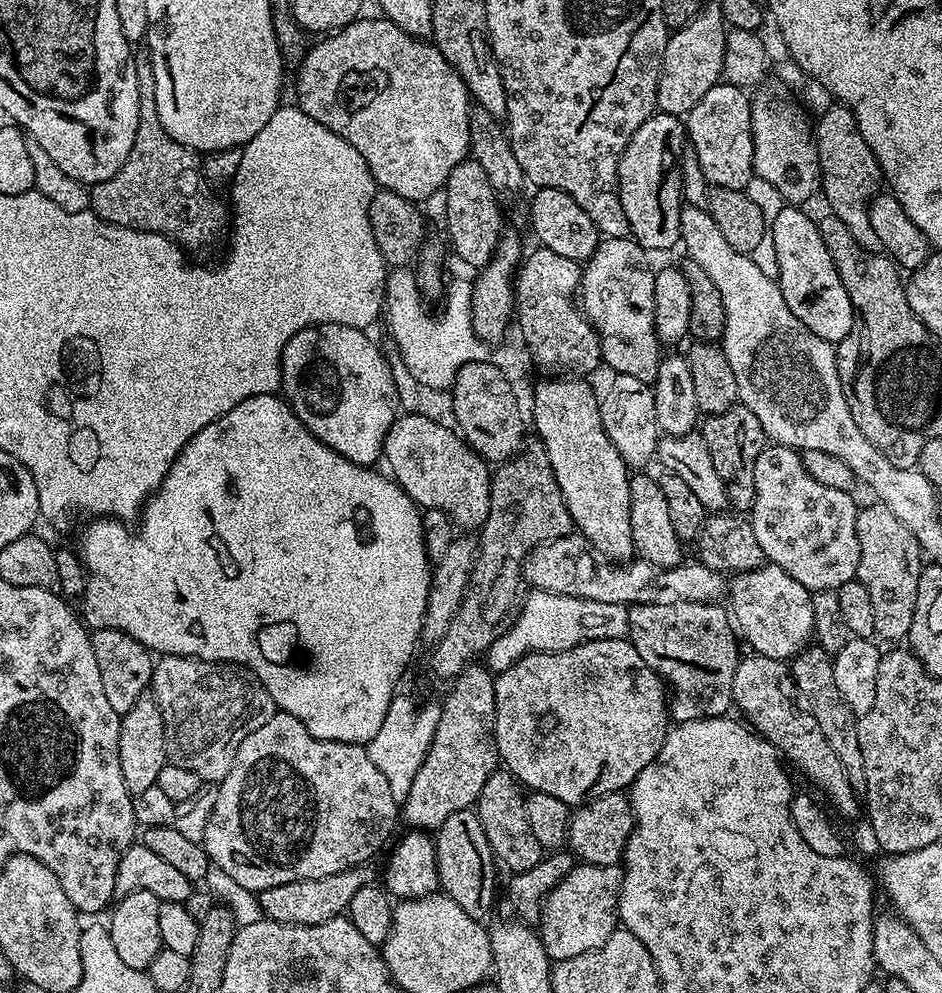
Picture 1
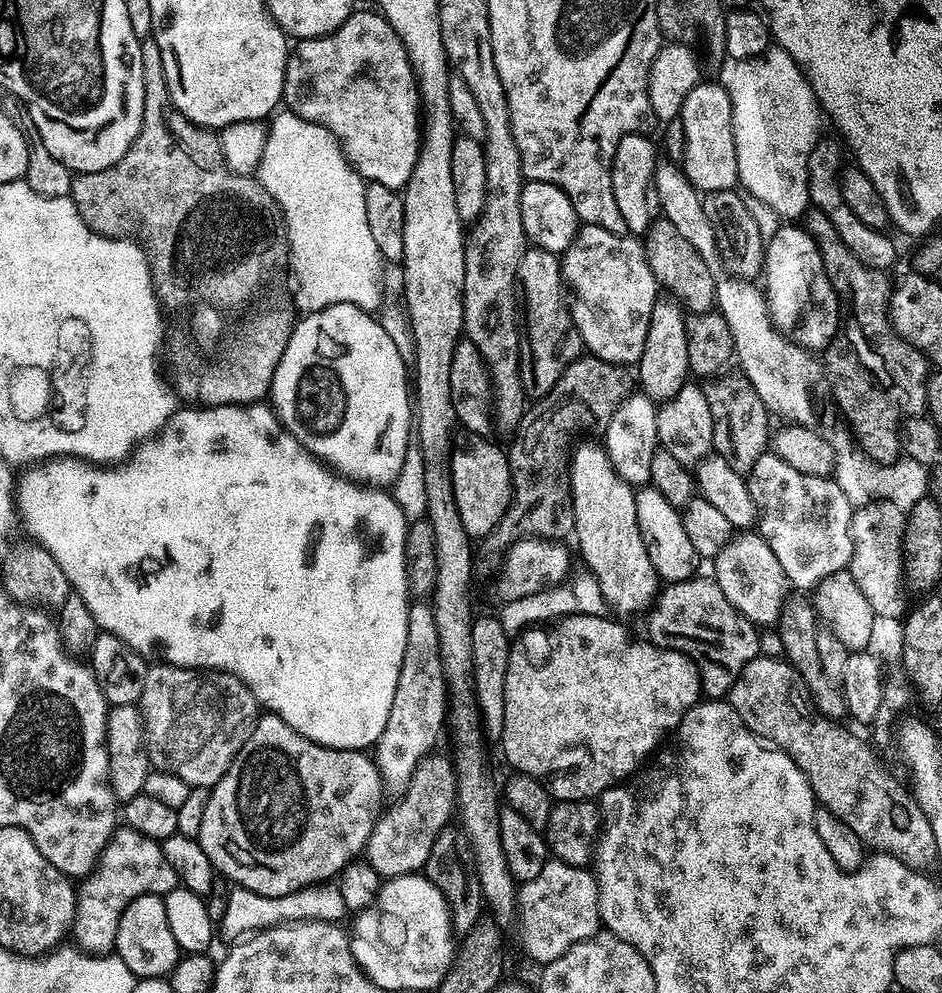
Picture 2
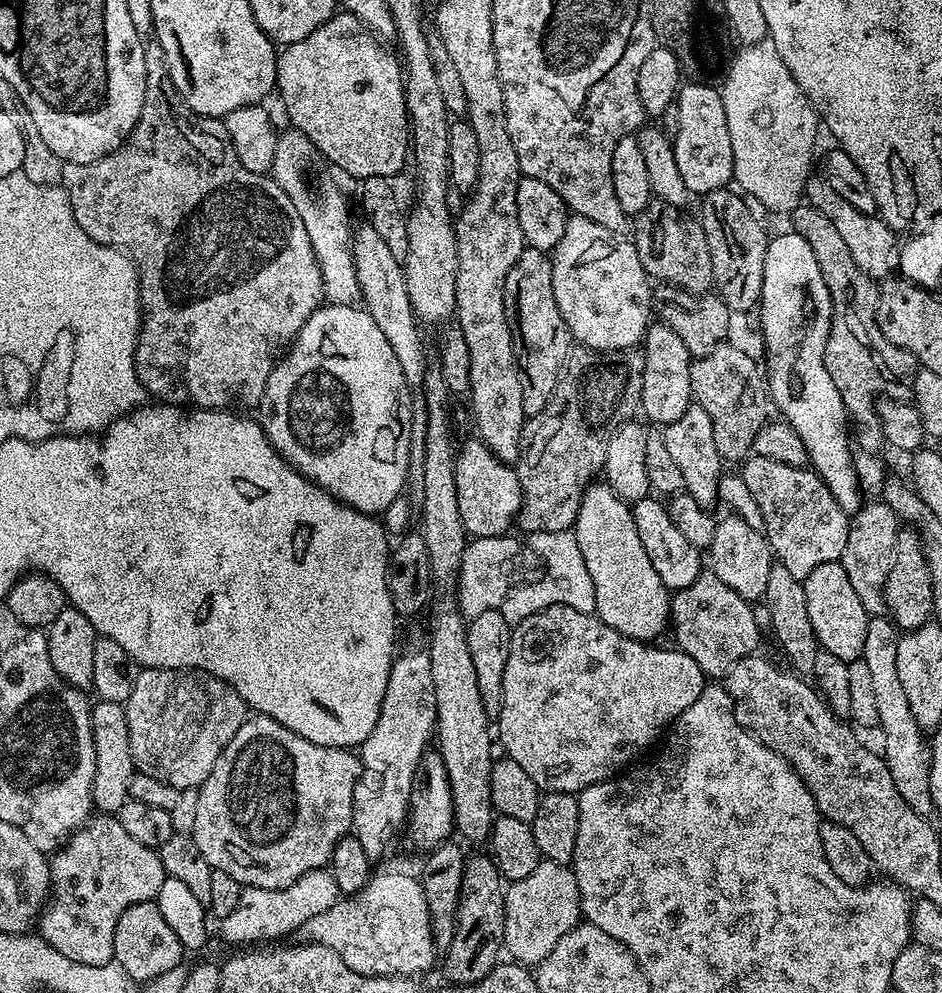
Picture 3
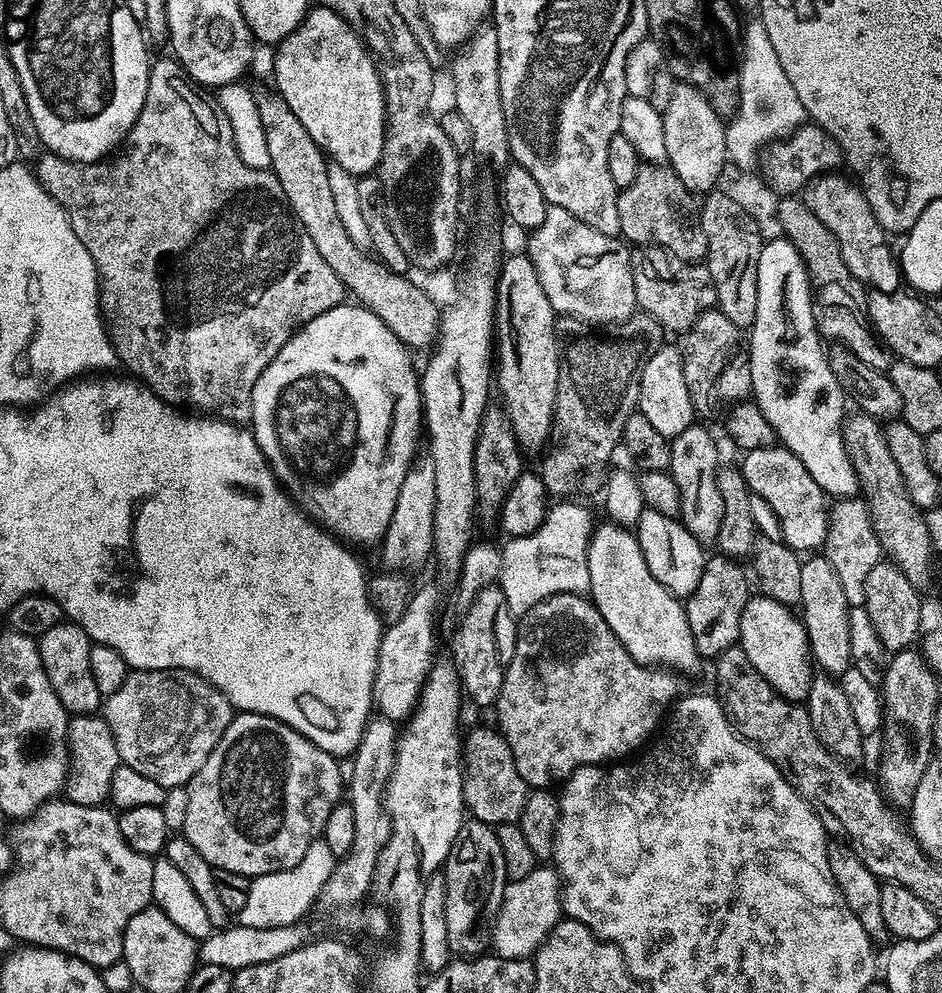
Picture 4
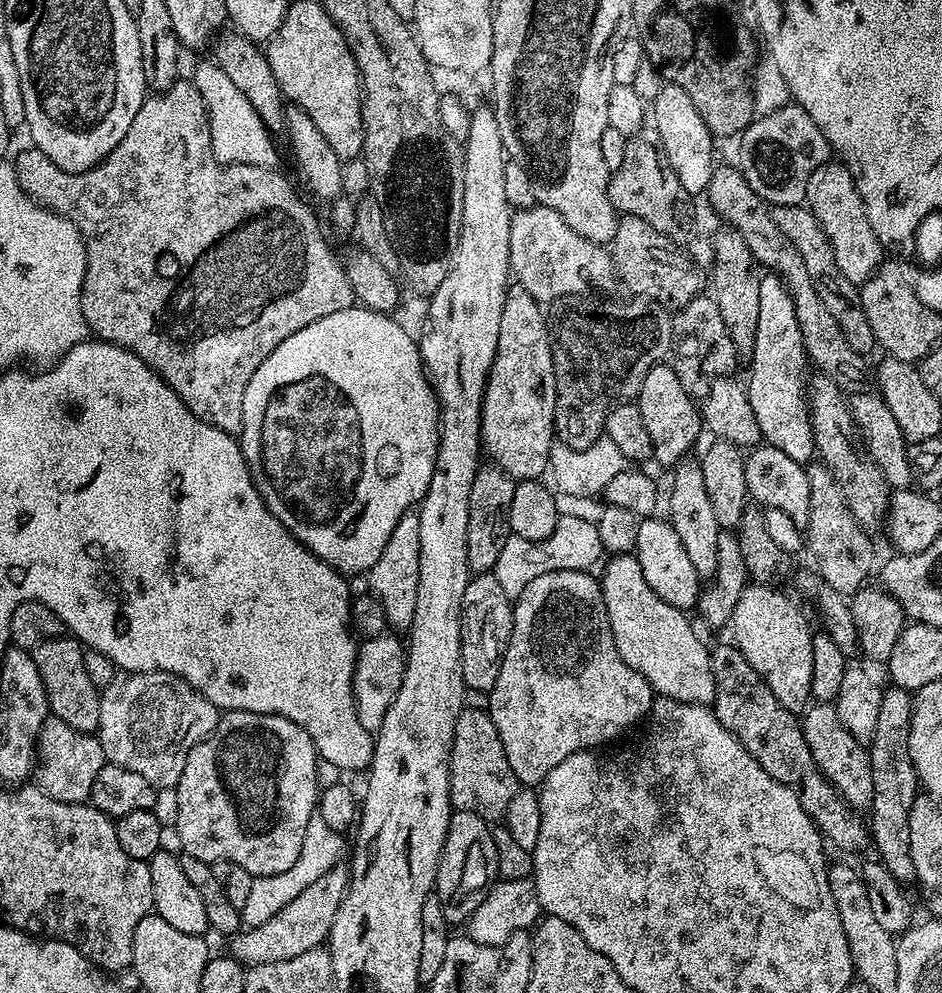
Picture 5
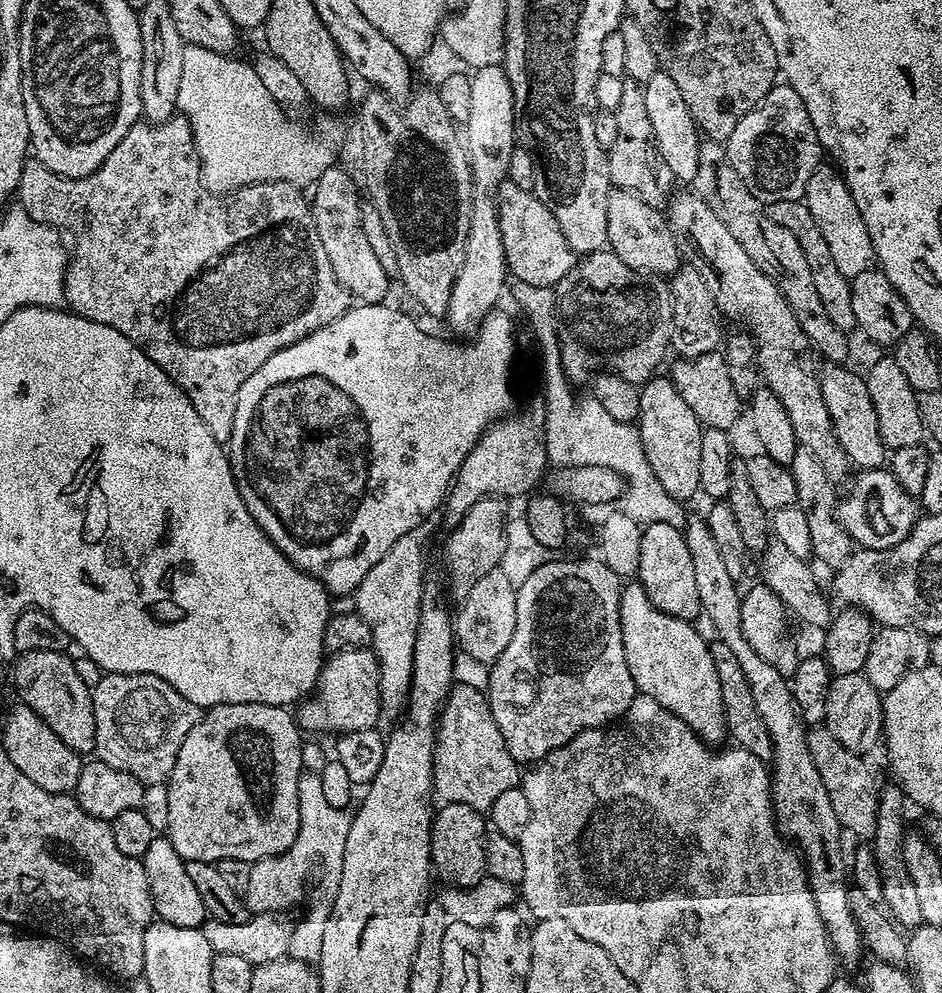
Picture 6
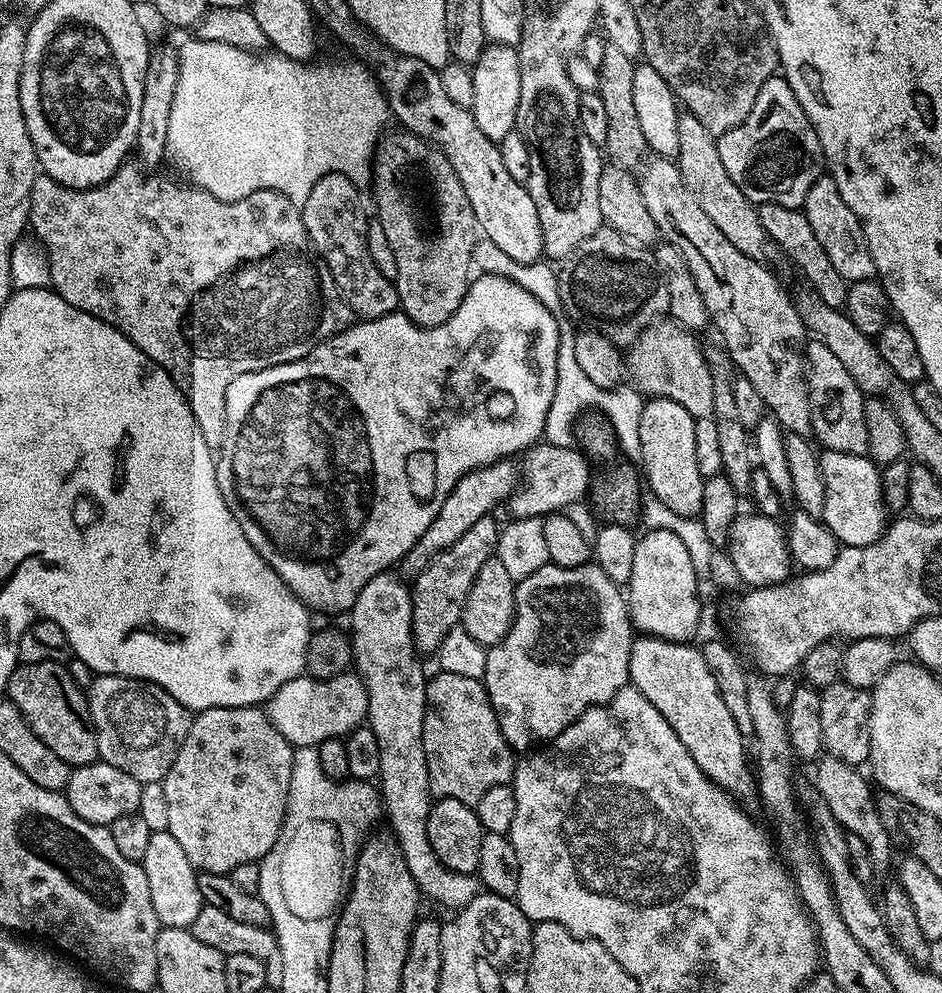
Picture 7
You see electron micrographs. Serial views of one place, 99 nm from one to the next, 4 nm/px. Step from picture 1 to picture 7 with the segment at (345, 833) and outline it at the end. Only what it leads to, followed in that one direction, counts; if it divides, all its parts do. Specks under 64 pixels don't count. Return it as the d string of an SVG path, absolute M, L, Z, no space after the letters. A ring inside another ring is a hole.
M263 707L250 708L208 708L204 712L197 712L191 717L186 738L180 741L180 749L176 751L174 762L162 781L166 790L166 803L170 822L168 831L174 834L178 846L186 858L190 858L193 868L200 872L213 872L214 874L230 874L234 866L255 864L264 859L264 856L274 846L278 834L284 825L284 815L288 809L288 791L290 790L290 774L292 773L293 747L282 734L278 734L276 727L270 722L267 711Z

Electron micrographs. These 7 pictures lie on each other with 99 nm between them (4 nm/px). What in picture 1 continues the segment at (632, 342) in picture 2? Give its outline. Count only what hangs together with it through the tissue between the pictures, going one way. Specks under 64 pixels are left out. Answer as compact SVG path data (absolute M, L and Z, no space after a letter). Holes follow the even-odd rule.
M631 238L601 239L594 254L583 265L579 291L582 293L582 311L596 333L600 335L603 363L613 368L613 373L633 376L652 384L658 374L662 345L656 337L654 326L654 278L656 272L648 265L649 253Z

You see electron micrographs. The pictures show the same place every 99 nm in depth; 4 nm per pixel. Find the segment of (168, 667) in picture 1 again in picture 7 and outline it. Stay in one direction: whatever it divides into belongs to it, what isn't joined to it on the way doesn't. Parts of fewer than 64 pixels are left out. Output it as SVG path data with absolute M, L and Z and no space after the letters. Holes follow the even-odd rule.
M96 676L93 679L92 685L86 690L86 695L88 698L88 709L92 715L92 725L98 738L99 759L110 766L118 766L118 770L126 770L126 774L130 774L130 778L137 780L140 785L163 781L164 776L168 773L170 766L174 762L176 751L180 749L180 741L184 740L188 733L188 725L190 723L189 709L183 708L169 692L162 690L158 685L151 684L148 680L131 680L125 676Z

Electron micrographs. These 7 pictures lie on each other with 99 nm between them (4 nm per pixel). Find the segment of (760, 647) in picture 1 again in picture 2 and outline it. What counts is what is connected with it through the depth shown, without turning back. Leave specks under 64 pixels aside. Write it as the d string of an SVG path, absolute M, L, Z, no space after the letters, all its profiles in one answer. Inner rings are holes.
M744 530L735 535L716 555L714 564L716 585L720 587L722 594L726 594L734 610L741 612L755 626L775 625L779 621L782 610L790 599L790 585L786 578L786 570L782 570L778 558L774 558L774 550L766 546L759 531Z

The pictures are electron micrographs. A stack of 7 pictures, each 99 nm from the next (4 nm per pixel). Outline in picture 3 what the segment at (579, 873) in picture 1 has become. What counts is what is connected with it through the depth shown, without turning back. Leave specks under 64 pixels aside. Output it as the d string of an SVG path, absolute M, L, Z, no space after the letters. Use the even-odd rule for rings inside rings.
M541 859L534 874L511 881L504 893L504 948L513 961L525 966L538 966L558 946L562 934L581 923L578 882L571 867Z

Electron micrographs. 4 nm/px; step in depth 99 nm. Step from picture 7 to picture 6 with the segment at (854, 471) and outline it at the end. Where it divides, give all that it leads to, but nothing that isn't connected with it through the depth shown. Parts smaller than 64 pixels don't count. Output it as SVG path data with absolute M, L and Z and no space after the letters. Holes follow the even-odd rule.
M883 467L857 471L848 486L848 493L839 497L836 516L846 534L850 534L853 545L886 550L890 546L898 546L898 542L910 534L918 519L918 504L913 496L902 490L902 486L898 486L891 470Z

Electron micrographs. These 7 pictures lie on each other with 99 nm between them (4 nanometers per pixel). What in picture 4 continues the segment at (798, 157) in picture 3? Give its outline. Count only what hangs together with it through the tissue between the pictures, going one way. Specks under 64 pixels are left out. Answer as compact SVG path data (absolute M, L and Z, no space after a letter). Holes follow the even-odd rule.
M758 18L745 23L741 33L741 53L738 57L739 104L725 132L729 161L742 169L751 169L759 159L761 150L779 139L784 139L805 123L807 112L795 93L794 86L782 70L778 54L770 43L765 24Z

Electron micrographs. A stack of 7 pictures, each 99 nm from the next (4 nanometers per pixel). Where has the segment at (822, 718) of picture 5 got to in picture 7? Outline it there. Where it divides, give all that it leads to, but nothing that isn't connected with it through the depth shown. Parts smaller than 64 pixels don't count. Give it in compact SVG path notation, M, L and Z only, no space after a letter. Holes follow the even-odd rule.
M827 754L821 755L815 761L814 767L816 767L815 790L818 794L822 794L822 798L826 798L826 806L830 806L830 814L834 814L837 824L845 832L862 838L862 842L868 847L869 858L873 865L888 863L891 865L894 845L886 834L886 826L882 826L882 818L876 809L876 796L874 791L872 792L873 785L869 777L865 773L864 777L860 773L863 771L857 765L847 764L842 762L842 758L834 758Z

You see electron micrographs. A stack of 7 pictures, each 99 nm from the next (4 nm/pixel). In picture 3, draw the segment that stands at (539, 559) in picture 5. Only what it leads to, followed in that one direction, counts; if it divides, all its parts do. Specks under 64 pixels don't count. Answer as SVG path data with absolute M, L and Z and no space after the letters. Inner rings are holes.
M575 531L534 532L531 533L530 540L533 554L544 563L544 577L533 584L521 583L513 587L499 607L506 622L513 626L521 624L526 618L530 618L530 614L538 614L538 610L546 610L555 604L574 606L574 610L595 613L594 582L590 578L590 570L586 570L586 562L582 562L582 550L578 550Z

